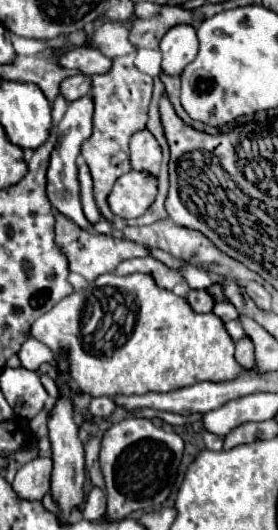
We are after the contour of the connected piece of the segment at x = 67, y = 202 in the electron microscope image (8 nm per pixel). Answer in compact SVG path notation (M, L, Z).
M84 96L84 98L78 98L74 102L70 102L70 108L68 108L66 116L56 124L58 142L56 142L56 148L54 148L52 156L50 156L50 166L48 166L48 198L50 198L52 206L58 212L62 212L64 216L68 216L70 220L74 220L76 224L80 224L80 228L84 228L88 232L94 232L94 228L92 228L92 224L86 220L86 216L82 212L76 156L80 154L82 142L88 140L88 136L92 136L92 114L94 114L92 96Z

